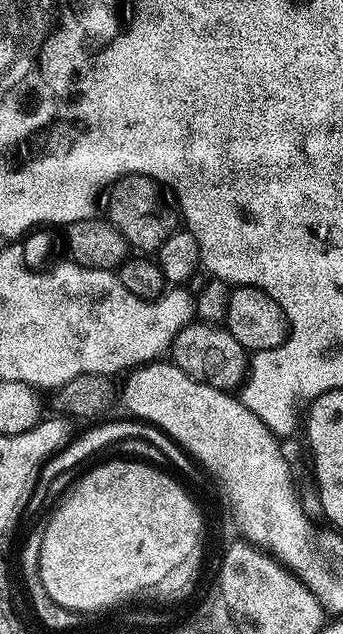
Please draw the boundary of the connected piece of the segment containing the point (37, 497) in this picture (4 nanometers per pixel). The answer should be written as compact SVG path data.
M125 418L126 420L110 420L108 422L98 422L94 426L82 434L76 435L69 441L68 445L63 450L57 451L47 461L44 462L43 468L40 469L39 479L35 484L35 488L32 493L29 494L29 498L25 502L25 513L37 515L40 510L43 509L45 503L48 501L49 486L58 476L64 471L72 470L74 467L79 466L86 459L93 457L97 452L105 451L112 445L126 442L129 440L146 441L151 440L157 444L158 450L163 459L168 459L186 476L189 480L198 484L204 477L203 471L199 468L199 465L189 456L187 451L181 449L179 445L167 433L160 429L160 427L154 426L152 423L147 423L143 420Z

